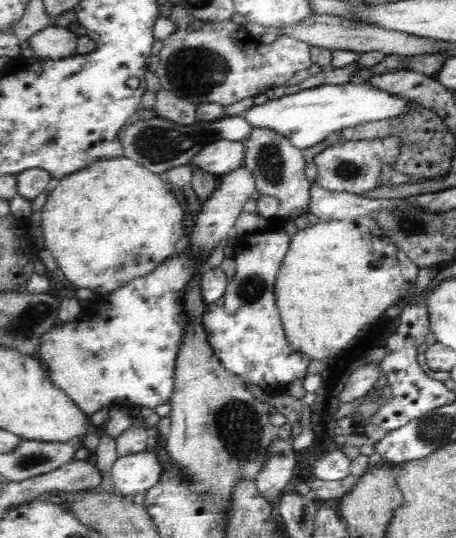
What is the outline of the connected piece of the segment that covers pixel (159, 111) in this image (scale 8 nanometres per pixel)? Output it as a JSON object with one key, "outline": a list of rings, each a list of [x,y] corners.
{"outline":[[[159,90],[156,93],[157,102],[153,108],[155,116],[175,122],[176,124],[189,126],[197,121],[197,105],[168,92]]]}

